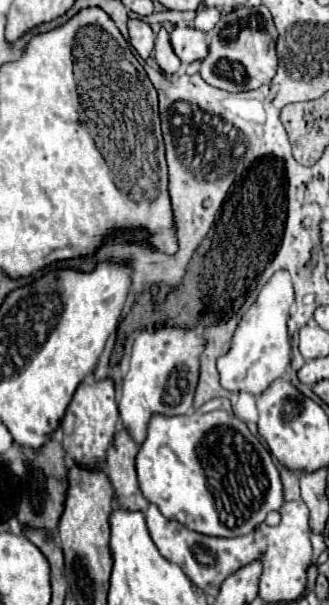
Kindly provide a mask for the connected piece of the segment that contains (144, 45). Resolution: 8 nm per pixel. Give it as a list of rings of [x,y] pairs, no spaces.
[[[134,18],[134,20],[128,20],[128,34],[130,34],[130,44],[146,60],[154,48],[154,38],[156,38],[152,28],[144,20]]]

